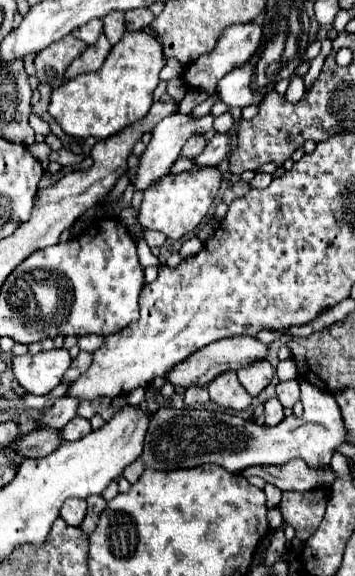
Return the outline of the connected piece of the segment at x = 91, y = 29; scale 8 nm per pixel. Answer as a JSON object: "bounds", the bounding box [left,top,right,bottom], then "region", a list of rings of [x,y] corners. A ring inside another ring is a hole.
{"bounds":[71,19,103,45],"region":[[[95,19],[95,21],[89,21],[87,25],[83,25],[83,27],[75,29],[75,31],[71,31],[71,35],[77,37],[77,39],[81,39],[81,41],[85,41],[87,45],[93,45],[93,43],[97,41],[101,29],[103,29],[101,19]]]}

